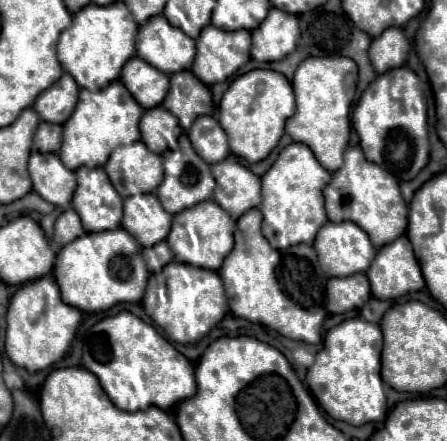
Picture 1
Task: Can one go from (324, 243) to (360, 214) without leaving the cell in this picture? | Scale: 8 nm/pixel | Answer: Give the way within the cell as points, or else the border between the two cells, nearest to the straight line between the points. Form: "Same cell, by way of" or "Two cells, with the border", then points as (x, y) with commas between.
Two cells, with the border (328, 221), (337, 221), (338, 223), (342, 221), (354, 222), (369, 235), (373, 246), (377, 250)

